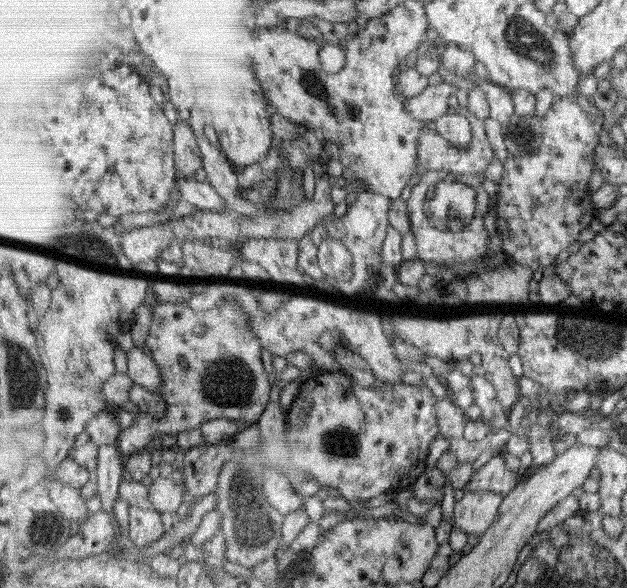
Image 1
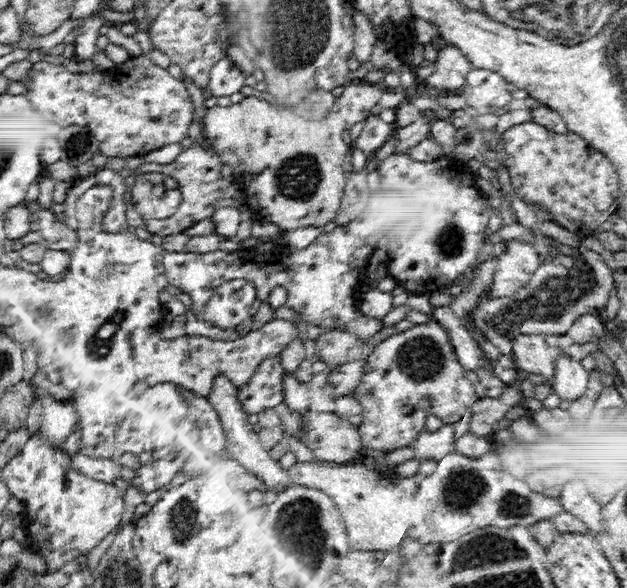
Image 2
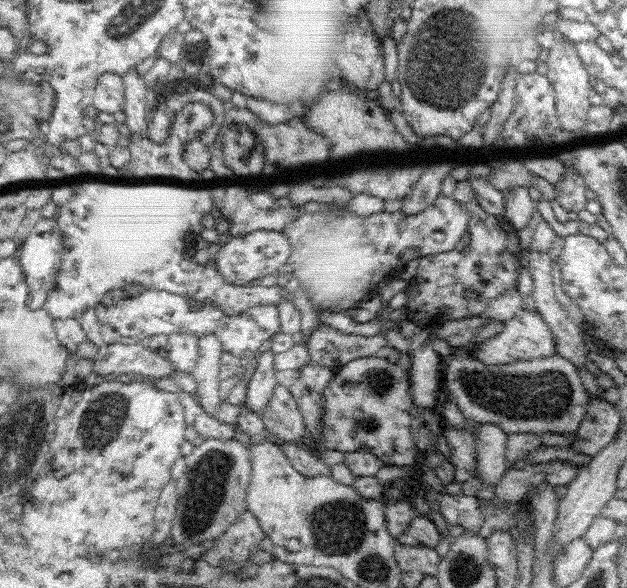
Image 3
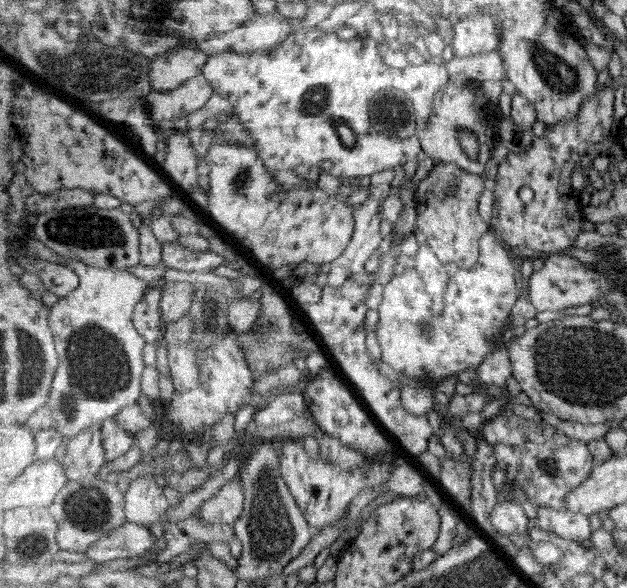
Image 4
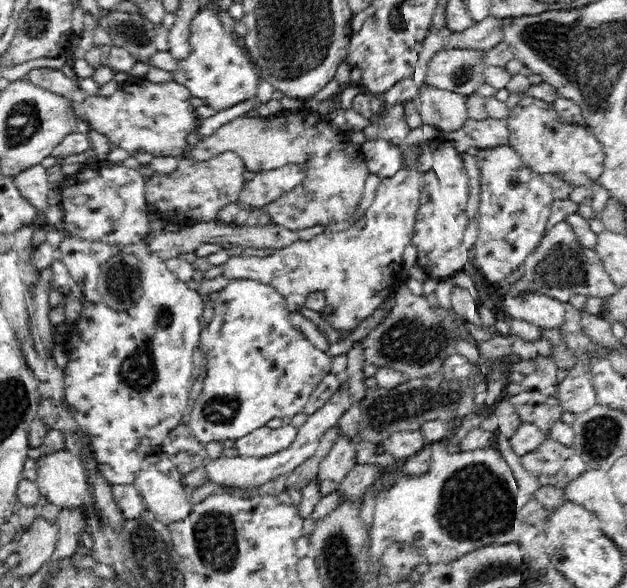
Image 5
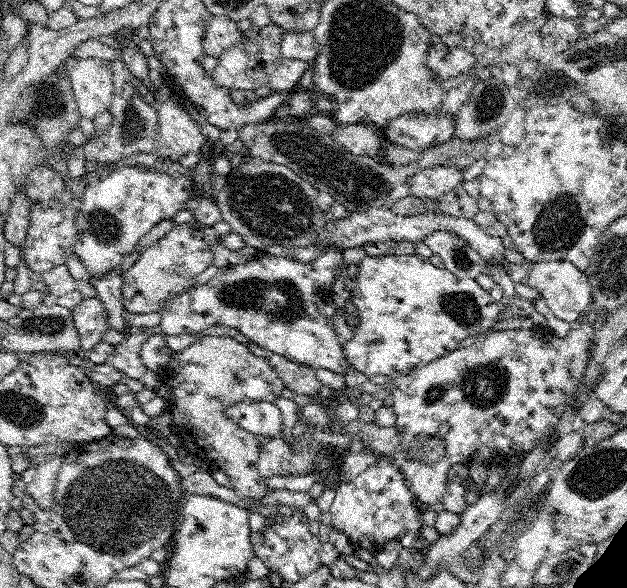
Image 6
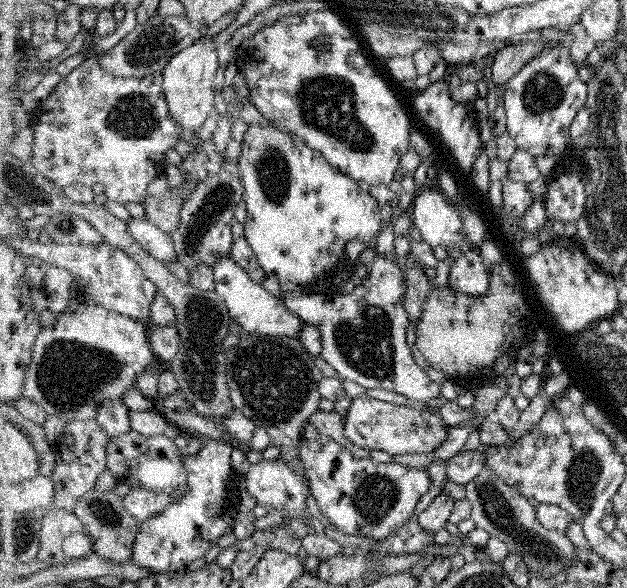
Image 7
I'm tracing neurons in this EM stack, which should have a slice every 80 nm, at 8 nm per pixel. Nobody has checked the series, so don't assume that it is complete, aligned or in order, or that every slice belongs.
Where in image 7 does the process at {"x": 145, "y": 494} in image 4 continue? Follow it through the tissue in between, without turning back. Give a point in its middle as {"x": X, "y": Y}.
{"x": 144, "y": 504}

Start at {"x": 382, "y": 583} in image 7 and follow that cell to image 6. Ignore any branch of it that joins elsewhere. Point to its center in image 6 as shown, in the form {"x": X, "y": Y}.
{"x": 15, "y": 227}

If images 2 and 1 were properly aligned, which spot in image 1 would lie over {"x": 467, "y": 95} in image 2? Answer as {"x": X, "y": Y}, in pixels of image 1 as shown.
{"x": 475, "y": 494}

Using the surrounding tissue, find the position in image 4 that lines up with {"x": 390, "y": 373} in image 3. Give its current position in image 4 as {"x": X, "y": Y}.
{"x": 248, "y": 390}

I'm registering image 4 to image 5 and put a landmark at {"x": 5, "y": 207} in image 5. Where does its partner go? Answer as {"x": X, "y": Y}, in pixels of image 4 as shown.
{"x": 483, "y": 29}

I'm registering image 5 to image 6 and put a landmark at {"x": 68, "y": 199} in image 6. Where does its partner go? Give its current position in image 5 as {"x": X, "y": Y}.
{"x": 558, "y": 169}

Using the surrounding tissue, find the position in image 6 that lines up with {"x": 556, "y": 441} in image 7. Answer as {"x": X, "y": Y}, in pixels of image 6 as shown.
{"x": 61, "y": 403}

